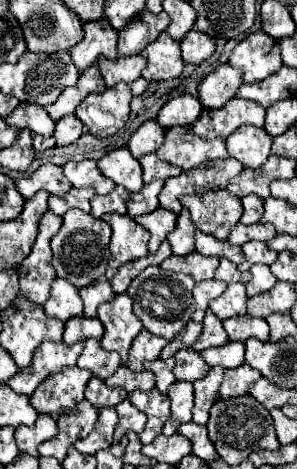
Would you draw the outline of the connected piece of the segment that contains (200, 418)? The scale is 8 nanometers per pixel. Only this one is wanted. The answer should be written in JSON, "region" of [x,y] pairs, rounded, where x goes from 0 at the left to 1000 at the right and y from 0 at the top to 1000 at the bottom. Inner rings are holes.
{"region":[[[717,783],[684,808],[650,817],[657,829],[657,868],[650,868],[650,898],[663,906],[697,906],[704,872],[737,851],[737,821],[751,812],[758,787]]]}

